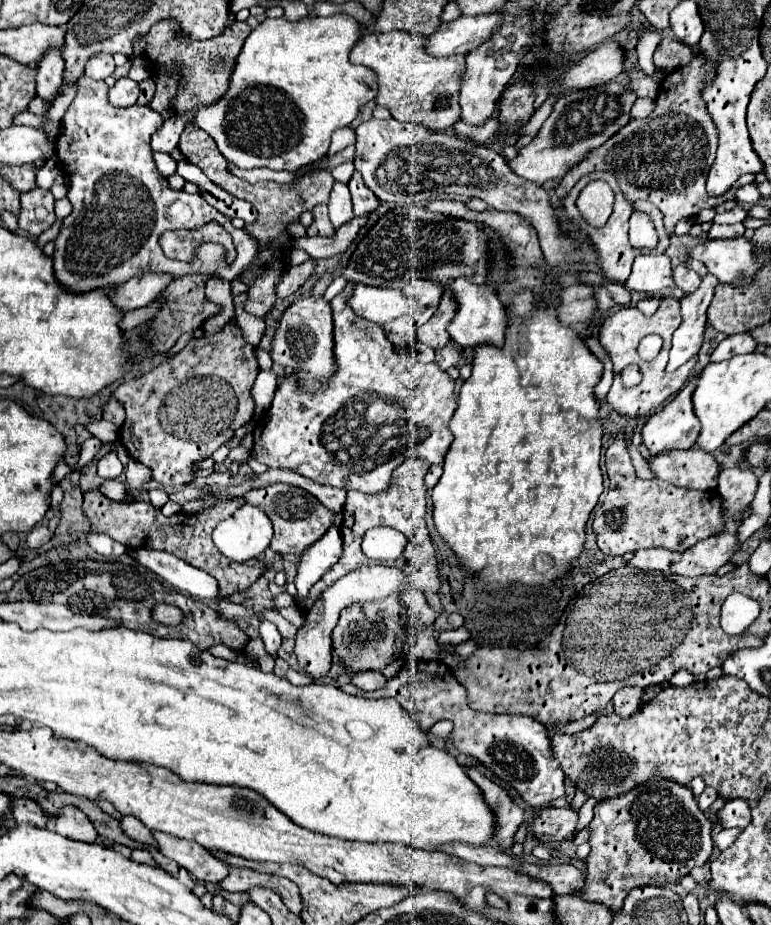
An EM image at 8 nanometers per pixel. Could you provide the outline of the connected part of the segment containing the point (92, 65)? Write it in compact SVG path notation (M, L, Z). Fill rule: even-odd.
M96 55L86 65L86 77L90 79L106 79L114 73L114 59L112 55Z

